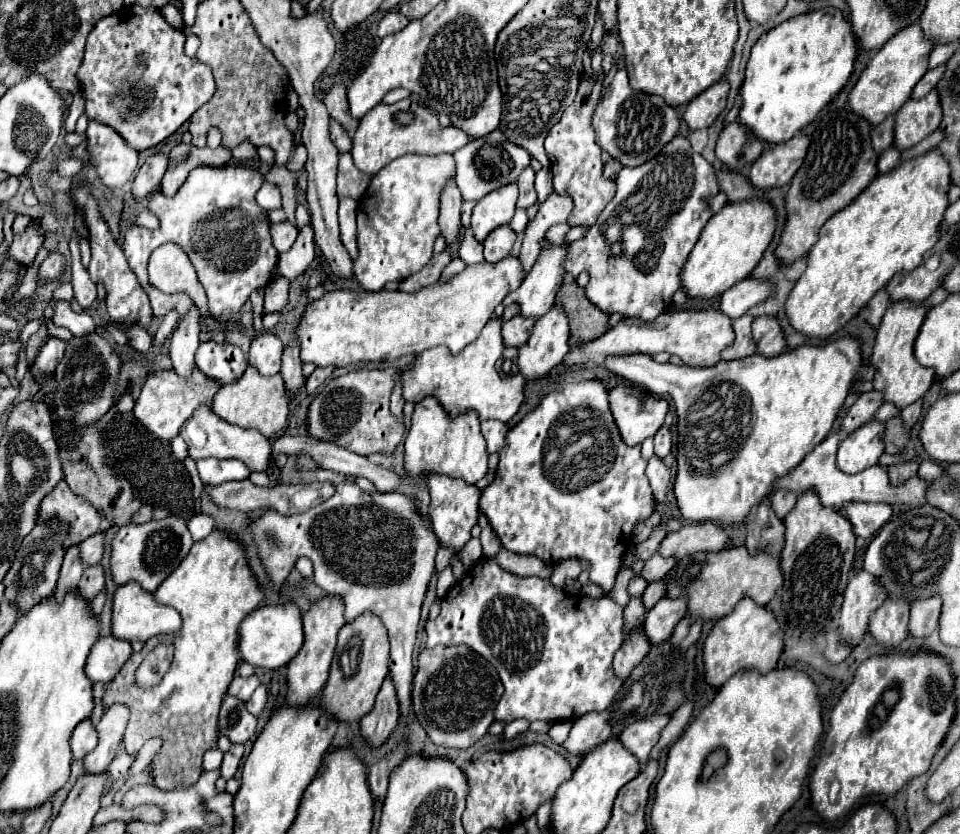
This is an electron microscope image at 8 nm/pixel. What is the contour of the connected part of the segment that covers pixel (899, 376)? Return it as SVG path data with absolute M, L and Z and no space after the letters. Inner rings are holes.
M899 303L899 307L889 307L885 311L881 325L877 329L875 349L871 357L871 365L875 367L873 385L877 391L883 393L883 401L893 403L899 411L921 399L929 391L935 379L935 371L919 365L913 355L913 343L925 315L927 315L927 307L923 303L919 303L919 307L911 307L909 303Z

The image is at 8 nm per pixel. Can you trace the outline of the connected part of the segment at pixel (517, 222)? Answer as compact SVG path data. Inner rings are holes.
M517 209L509 225L511 225L511 229L513 229L515 233L521 233L521 231L525 231L527 223L529 223L529 219L527 219L527 213L525 213L523 209Z

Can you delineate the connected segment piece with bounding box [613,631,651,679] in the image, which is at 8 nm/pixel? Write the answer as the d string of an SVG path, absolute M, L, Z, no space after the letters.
M633 631L621 645L621 649L615 653L613 659L613 671L619 679L627 679L633 671L633 667L637 667L643 657L649 653L651 645L647 643L647 637L643 635L643 631Z

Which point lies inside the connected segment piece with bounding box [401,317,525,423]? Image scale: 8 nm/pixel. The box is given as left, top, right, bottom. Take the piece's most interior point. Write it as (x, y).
(471, 380)

